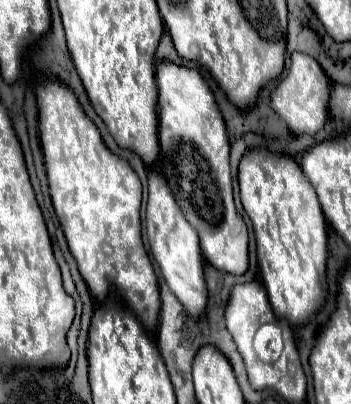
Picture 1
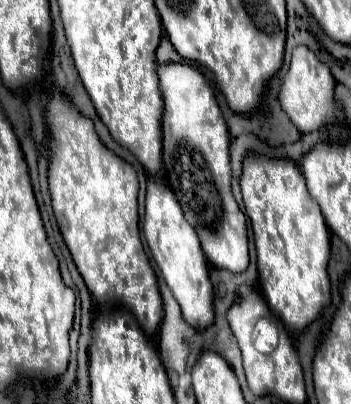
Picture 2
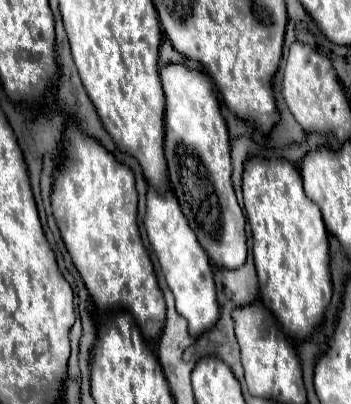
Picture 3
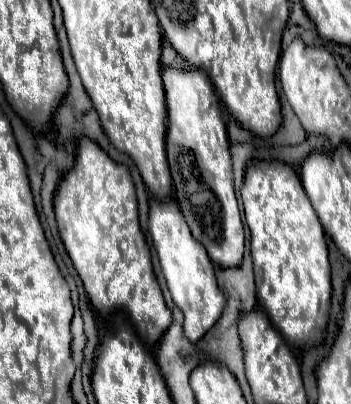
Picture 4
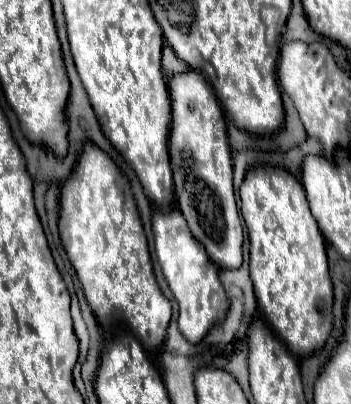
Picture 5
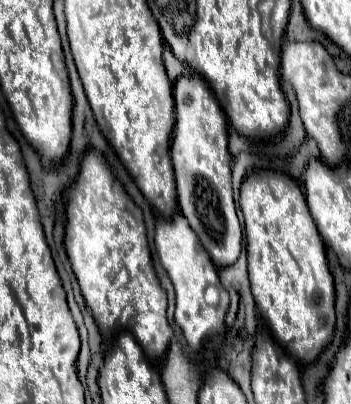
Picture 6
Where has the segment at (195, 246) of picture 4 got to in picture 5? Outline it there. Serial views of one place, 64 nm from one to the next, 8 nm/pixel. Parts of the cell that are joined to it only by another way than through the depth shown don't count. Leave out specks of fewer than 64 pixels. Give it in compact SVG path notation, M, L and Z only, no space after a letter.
M172 208L170 212L156 210L152 216L152 230L162 274L166 276L170 290L174 292L180 306L178 328L190 344L198 344L214 324L224 320L230 300L218 280L216 266L212 264L212 260L208 260L204 246L192 236L184 216L176 208Z

